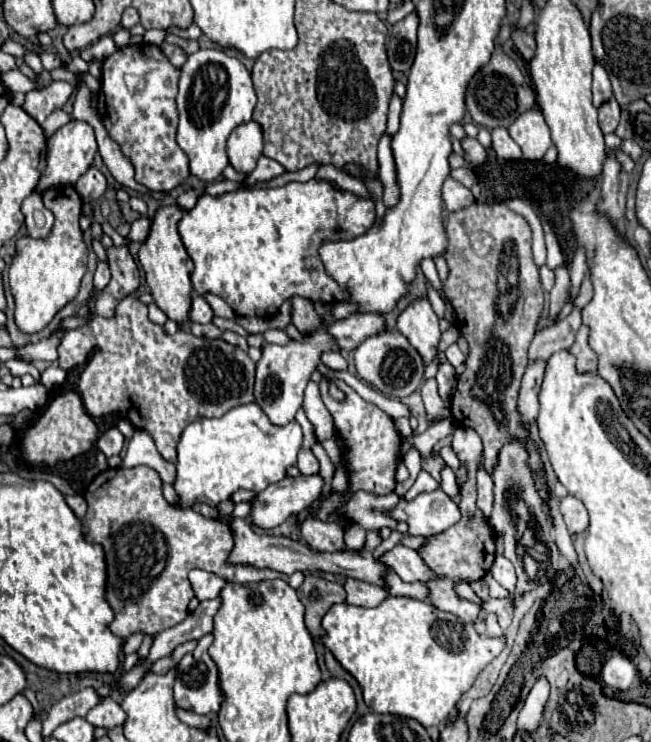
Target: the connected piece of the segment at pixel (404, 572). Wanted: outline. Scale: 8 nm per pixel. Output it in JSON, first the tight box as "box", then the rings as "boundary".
{"box":[381,545,435,583],"boundary":[[[397,545],[391,551],[387,551],[381,557],[381,563],[391,565],[395,569],[395,573],[407,583],[411,583],[411,581],[429,581],[429,579],[435,577],[433,571],[423,563],[419,553],[409,549],[409,547],[403,547],[403,545]]]}

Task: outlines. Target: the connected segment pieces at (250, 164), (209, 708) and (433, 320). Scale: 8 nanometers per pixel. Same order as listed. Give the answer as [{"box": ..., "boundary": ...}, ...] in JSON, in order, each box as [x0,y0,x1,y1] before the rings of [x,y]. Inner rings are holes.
[{"box":[227,121,263,173],"boundary":[[[255,121],[243,123],[229,135],[227,155],[237,173],[251,173],[263,151],[263,133]]]},{"box":[175,633,223,715],"boundary":[[[207,633],[195,651],[187,653],[179,665],[177,665],[177,679],[175,679],[175,705],[185,711],[193,713],[203,713],[203,715],[217,715],[221,703],[223,703],[223,693],[219,687],[219,677],[217,677],[217,667],[213,659],[209,657],[209,645],[213,643],[213,635]]]},{"box":[397,299,441,365],"boundary":[[[417,299],[411,303],[397,319],[397,329],[409,339],[409,343],[419,351],[423,363],[429,365],[437,355],[437,345],[441,339],[439,319],[433,313],[427,299]]]}]

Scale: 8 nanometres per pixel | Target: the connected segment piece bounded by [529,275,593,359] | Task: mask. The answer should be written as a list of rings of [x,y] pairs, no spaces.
[[[585,275],[579,297],[573,303],[571,315],[567,315],[553,327],[537,331],[537,335],[529,347],[529,359],[549,359],[553,355],[553,349],[555,349],[555,353],[569,349],[571,343],[575,341],[577,329],[581,327],[581,307],[585,303],[589,303],[591,297],[593,297],[593,287],[589,283],[589,275]]]

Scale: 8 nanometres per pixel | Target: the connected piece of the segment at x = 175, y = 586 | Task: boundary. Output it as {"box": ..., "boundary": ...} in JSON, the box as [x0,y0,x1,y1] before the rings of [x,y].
{"box":[83,467,303,637],"boundary":[[[117,467],[117,469],[107,469],[107,471],[103,471],[103,473],[99,473],[95,479],[93,479],[93,483],[89,485],[89,489],[87,489],[87,493],[85,493],[85,499],[87,499],[87,505],[89,505],[89,509],[87,509],[87,521],[85,521],[85,517],[83,517],[83,527],[87,529],[87,539],[89,541],[93,541],[93,543],[101,543],[103,545],[103,549],[105,549],[105,557],[107,557],[107,601],[109,601],[109,605],[113,607],[113,611],[115,611],[115,619],[113,619],[113,623],[111,623],[111,631],[115,633],[115,635],[119,635],[119,637],[129,637],[129,635],[133,635],[135,631],[145,631],[147,635],[157,635],[157,633],[161,633],[163,629],[169,629],[169,627],[173,627],[173,625],[177,625],[177,623],[181,623],[185,617],[187,617],[187,603],[191,601],[191,597],[193,597],[193,589],[191,589],[191,585],[189,585],[189,571],[191,569],[203,569],[203,571],[211,571],[211,573],[217,573],[219,577],[223,577],[225,581],[231,581],[231,583],[259,583],[259,581],[265,581],[265,579],[283,579],[283,581],[287,581],[293,589],[299,589],[299,585],[303,583],[303,573],[301,571],[297,571],[297,573],[291,573],[289,577],[285,575],[285,573],[277,573],[275,569],[257,569],[257,567],[251,567],[251,565],[231,565],[227,559],[229,559],[229,553],[231,553],[231,549],[233,549],[233,533],[231,533],[231,527],[225,523],[225,521],[221,521],[221,519],[209,519],[209,517],[203,517],[201,513],[195,513],[195,511],[191,511],[191,509],[177,509],[177,507],[173,507],[173,505],[169,505],[167,501],[165,501],[165,497],[163,497],[163,481],[159,479],[159,473],[155,471],[155,469],[151,469],[151,467],[131,467],[131,469],[121,469],[121,467]]]}

